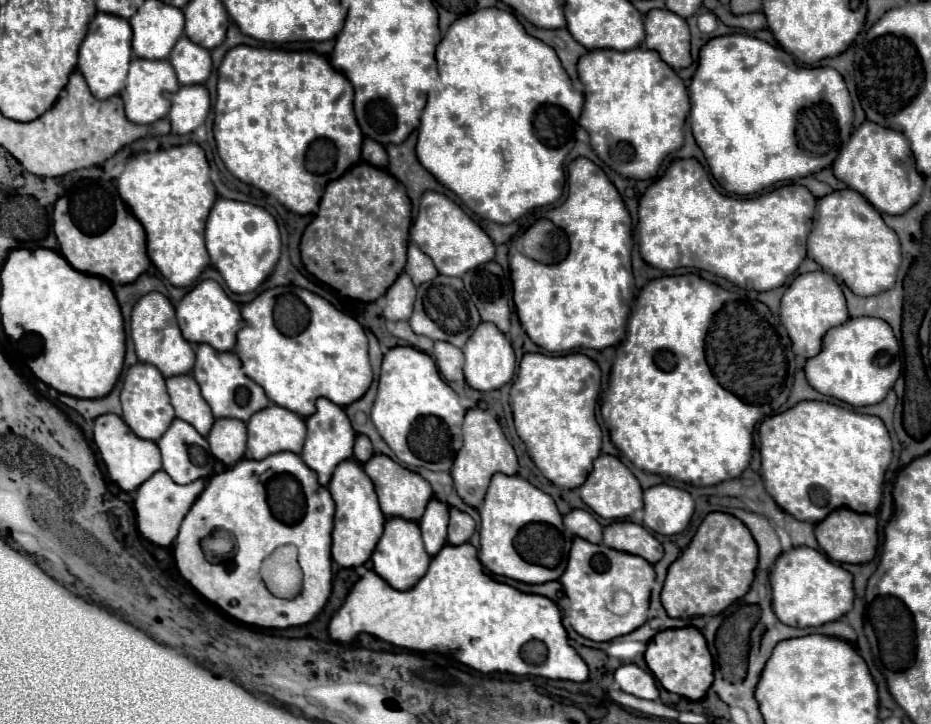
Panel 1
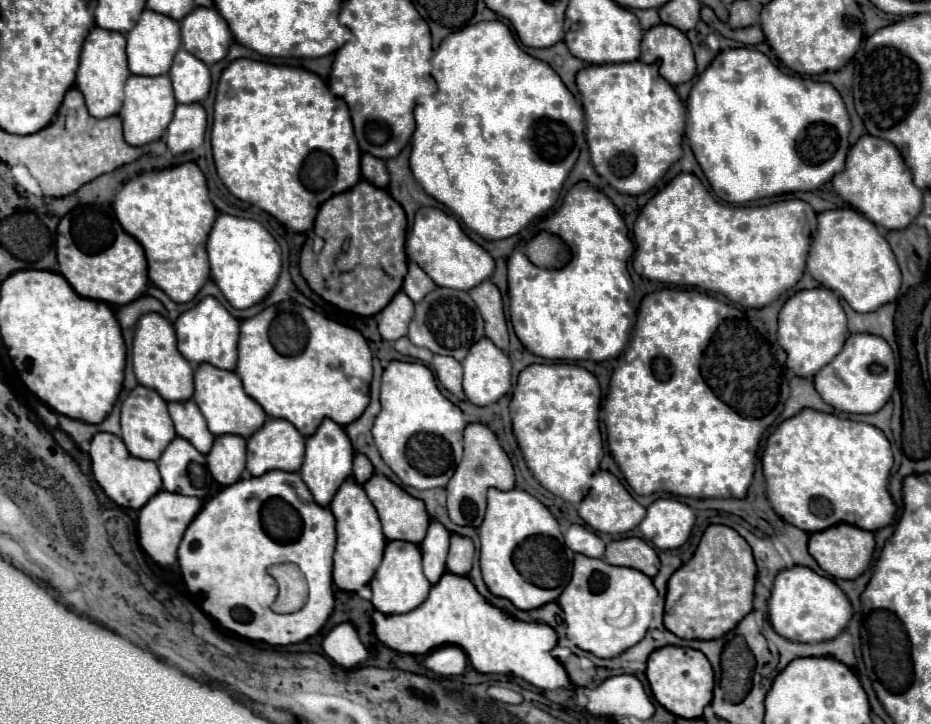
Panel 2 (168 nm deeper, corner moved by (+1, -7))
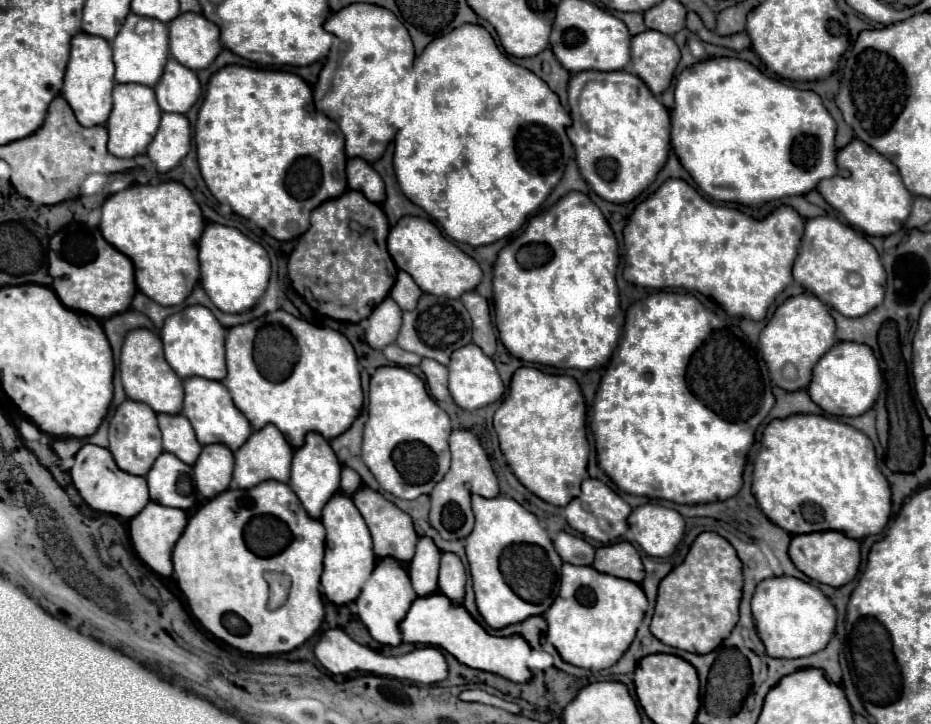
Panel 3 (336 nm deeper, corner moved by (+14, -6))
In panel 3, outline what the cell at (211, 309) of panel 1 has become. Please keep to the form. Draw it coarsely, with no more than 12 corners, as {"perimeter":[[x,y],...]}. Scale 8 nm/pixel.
{"perimeter":[[204,306],[168,316],[166,362],[182,380],[226,376],[226,328]]}

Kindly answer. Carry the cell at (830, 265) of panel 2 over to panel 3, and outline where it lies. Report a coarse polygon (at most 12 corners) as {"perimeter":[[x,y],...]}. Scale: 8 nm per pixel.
{"perimeter":[[838,218],[806,220],[792,274],[846,318],[884,300],[878,252]]}

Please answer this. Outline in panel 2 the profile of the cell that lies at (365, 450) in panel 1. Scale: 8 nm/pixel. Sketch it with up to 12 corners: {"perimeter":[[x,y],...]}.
{"perimeter":[[357,453],[353,479],[363,485],[373,475],[367,455]]}

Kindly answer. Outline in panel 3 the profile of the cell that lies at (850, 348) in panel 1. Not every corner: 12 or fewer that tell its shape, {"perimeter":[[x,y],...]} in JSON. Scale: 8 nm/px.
{"perimeter":[[838,342],[808,394],[828,414],[862,416],[880,392],[870,346]]}

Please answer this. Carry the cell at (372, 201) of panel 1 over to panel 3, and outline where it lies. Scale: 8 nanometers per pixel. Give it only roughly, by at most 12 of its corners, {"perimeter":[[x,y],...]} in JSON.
{"perimeter":[[356,190],[320,204],[288,258],[294,290],[360,322],[398,268],[382,208]]}

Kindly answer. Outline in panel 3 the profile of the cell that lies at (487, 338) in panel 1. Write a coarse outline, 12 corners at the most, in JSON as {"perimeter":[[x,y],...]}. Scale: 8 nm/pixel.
{"perimeter":[[476,344],[452,354],[450,394],[462,410],[500,400],[504,384]]}

